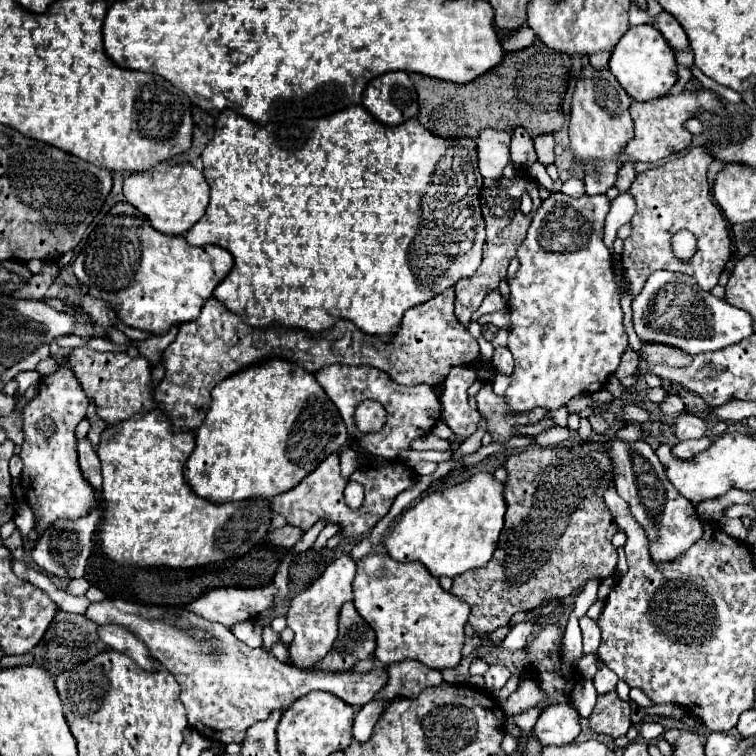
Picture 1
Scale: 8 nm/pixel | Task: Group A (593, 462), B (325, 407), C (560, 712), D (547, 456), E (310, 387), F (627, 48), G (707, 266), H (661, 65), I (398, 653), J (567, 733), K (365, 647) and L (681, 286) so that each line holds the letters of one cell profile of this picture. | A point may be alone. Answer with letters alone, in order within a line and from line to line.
A D
B E
C J
F H
G
I
K
L

